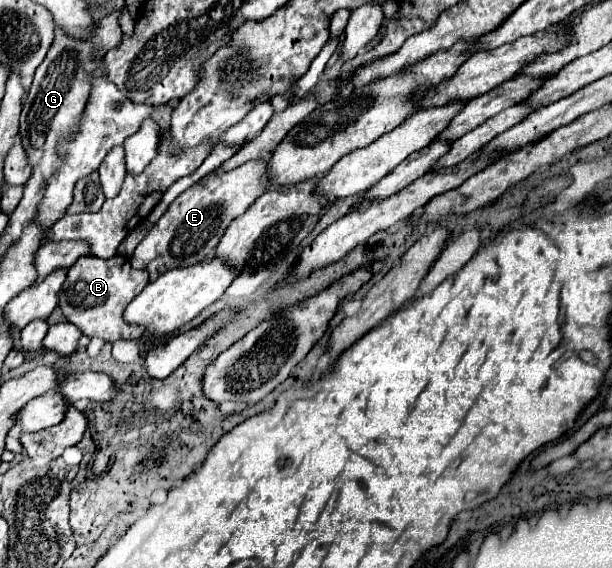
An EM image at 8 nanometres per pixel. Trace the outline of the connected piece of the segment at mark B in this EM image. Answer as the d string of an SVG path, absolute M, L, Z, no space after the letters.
M115 255L111 259L87 257L79 259L67 275L65 287L59 293L59 307L67 321L77 325L89 337L101 337L109 343L117 339L139 339L145 331L143 325L129 325L123 319L123 311L131 299L135 299L141 289L149 283L147 271L137 271L131 267L127 257Z

